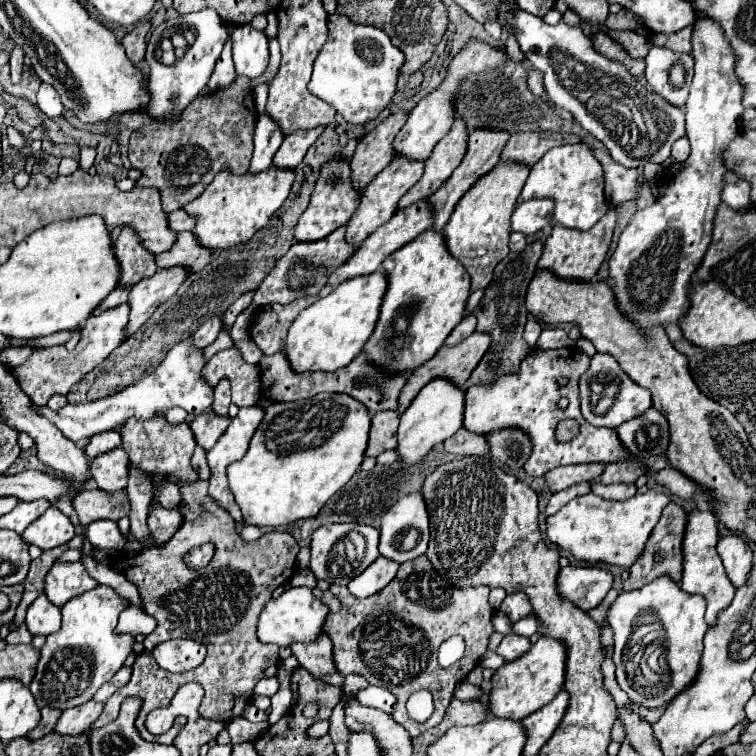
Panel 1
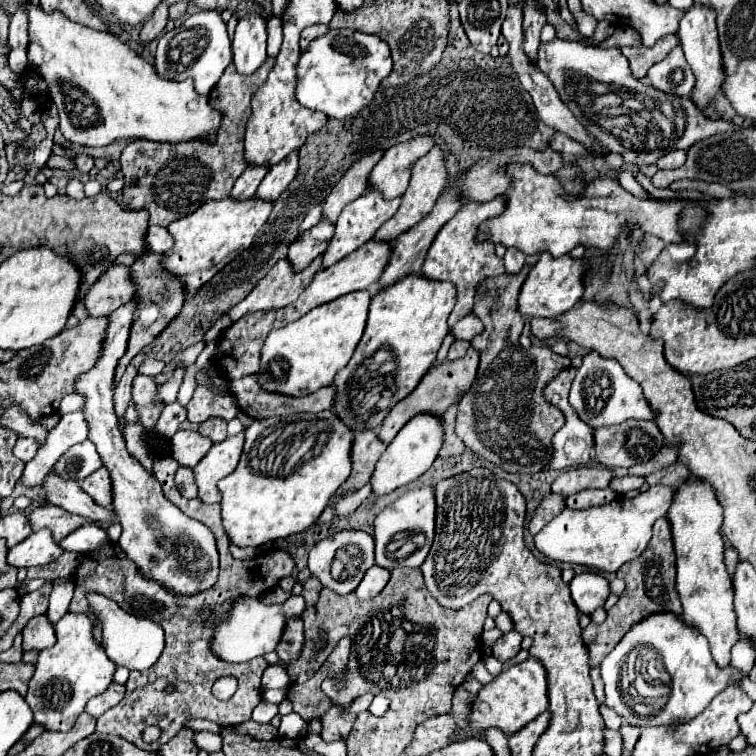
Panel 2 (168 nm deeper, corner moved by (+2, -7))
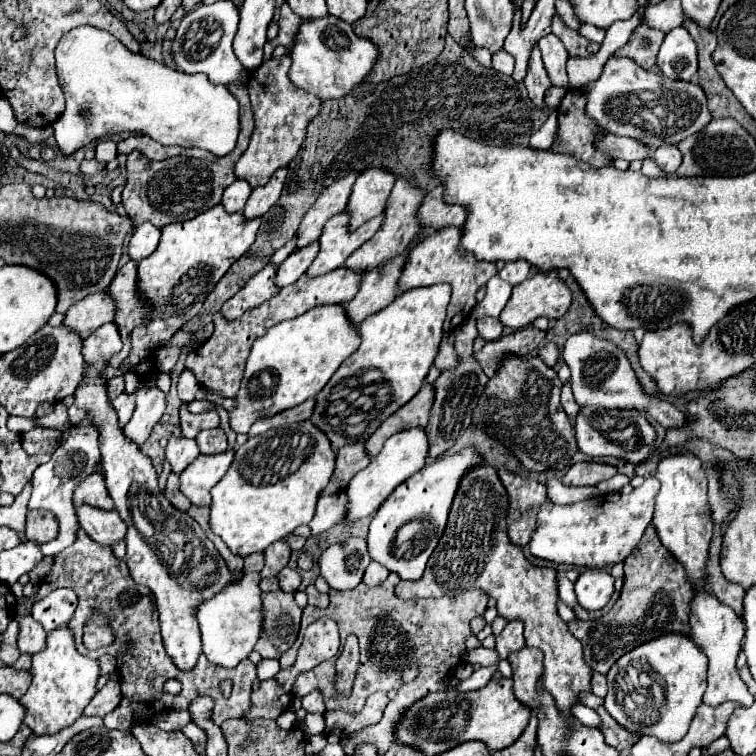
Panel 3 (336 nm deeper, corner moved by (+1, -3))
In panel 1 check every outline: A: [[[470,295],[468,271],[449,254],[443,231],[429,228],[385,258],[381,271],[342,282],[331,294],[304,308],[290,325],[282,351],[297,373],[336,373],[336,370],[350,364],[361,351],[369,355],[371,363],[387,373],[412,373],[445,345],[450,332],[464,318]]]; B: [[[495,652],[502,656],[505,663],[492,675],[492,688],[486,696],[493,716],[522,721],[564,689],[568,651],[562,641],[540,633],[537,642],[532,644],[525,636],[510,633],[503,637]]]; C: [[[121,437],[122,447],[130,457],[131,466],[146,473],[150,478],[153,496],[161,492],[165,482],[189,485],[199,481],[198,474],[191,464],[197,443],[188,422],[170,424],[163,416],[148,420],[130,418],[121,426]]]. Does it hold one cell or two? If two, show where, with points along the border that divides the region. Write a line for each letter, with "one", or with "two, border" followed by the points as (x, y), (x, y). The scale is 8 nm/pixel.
A: two, border (381, 271), (387, 277), (387, 288), (380, 301), (375, 327), (364, 343), (363, 350)
B: two, border (532, 644), (522, 655), (505, 662)
C: one

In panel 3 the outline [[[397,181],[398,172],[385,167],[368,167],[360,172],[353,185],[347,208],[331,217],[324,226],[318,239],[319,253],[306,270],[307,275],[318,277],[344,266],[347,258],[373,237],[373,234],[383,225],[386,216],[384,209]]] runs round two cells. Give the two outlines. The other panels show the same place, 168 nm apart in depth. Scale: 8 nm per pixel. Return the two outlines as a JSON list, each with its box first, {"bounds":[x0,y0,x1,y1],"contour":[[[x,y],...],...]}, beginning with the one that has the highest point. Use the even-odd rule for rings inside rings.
[{"bounds":[347,167,398,230],"contour":[[[368,167],[357,176],[347,203],[351,230],[384,213],[398,172],[385,167]]]},{"bounds":[306,209,385,277],"contour":[[[347,209],[331,217],[319,236],[319,253],[306,274],[318,277],[344,266],[347,258],[381,228],[385,216],[385,212],[379,214],[354,230],[350,228],[351,217]]]}]

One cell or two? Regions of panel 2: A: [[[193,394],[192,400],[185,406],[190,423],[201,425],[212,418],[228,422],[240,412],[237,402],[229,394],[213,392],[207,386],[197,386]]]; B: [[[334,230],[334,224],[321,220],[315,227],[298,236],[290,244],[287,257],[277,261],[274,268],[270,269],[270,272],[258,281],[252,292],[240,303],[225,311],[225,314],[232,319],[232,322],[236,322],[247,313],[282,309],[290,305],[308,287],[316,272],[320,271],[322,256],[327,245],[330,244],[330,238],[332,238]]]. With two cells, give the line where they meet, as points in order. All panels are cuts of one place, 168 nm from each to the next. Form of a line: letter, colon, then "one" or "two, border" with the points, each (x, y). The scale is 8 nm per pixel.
A: one
B: two, border (321, 256), (319, 255), (301, 271), (295, 271), (285, 259)

